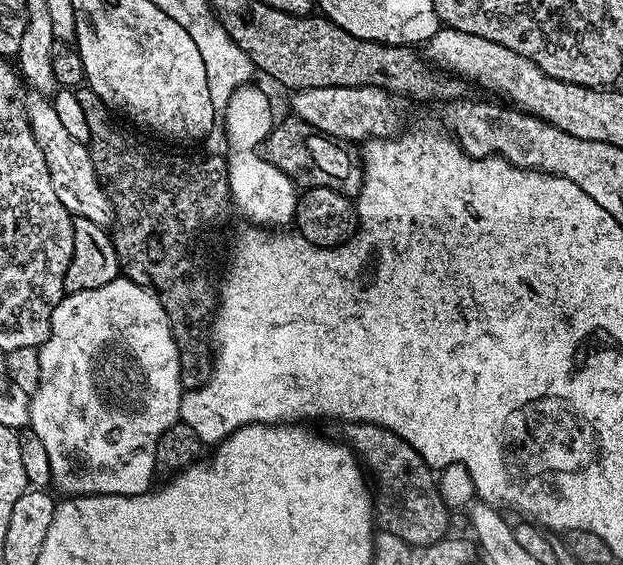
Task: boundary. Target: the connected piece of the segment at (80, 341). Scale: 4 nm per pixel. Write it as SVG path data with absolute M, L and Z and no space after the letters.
M122 276L114 278L101 288L93 288L89 292L67 294L57 304L51 317L49 336L38 347L40 356L40 383L35 394L30 395L31 418L29 429L41 436L41 444L45 448L45 456L49 456L51 482L60 490L60 495L77 494L145 494L152 489L151 478L156 477L155 453L157 440L161 440L161 432L179 421L179 405L184 396L183 385L179 379L179 350L175 347L173 332L169 320L165 316L165 308L157 300L157 296L146 285L138 286Z

